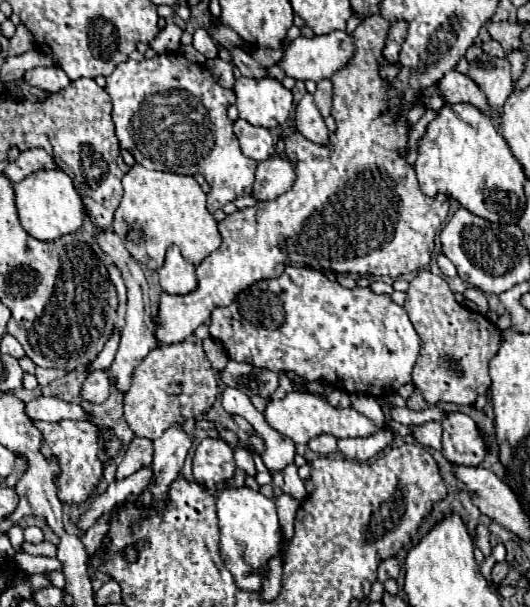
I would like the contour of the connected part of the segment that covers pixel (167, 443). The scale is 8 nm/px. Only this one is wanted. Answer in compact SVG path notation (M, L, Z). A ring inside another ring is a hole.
M171 425L163 431L159 439L153 441L155 459L153 459L153 481L143 495L139 495L139 505L163 505L163 493L171 477L177 477L183 469L187 451L191 449L191 437L181 425Z

